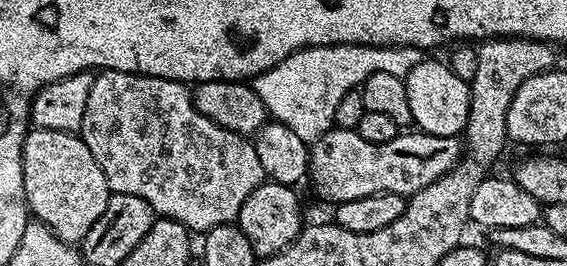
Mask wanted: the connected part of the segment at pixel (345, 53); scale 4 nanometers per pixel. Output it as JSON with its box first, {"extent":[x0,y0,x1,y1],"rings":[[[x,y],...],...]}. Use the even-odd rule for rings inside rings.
{"extent":[251,45,425,143],"rings":[[[319,45],[291,53],[289,57],[282,59],[282,63],[257,75],[251,86],[258,99],[262,99],[262,103],[268,108],[271,120],[281,121],[286,127],[290,127],[290,131],[294,131],[294,135],[298,135],[298,139],[311,143],[333,128],[334,110],[338,108],[342,95],[352,89],[359,89],[367,77],[378,71],[386,71],[386,75],[395,77],[408,77],[410,71],[418,67],[418,63],[425,60],[425,57],[425,50],[409,45]]]}

